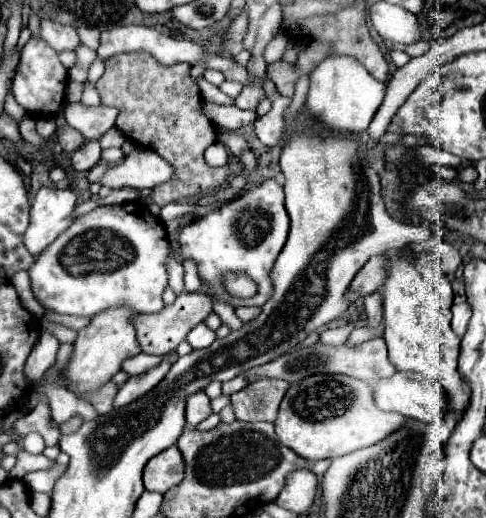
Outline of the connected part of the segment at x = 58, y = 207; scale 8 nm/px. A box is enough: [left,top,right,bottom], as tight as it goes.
[23,187,75,255]

